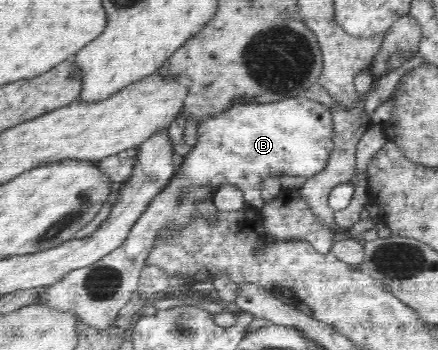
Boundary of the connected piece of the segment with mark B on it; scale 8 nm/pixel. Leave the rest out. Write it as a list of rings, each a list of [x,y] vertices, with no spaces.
[[[304,96],[286,97],[284,100],[272,102],[272,104],[234,104],[232,108],[210,116],[204,120],[204,124],[198,124],[197,141],[185,156],[179,171],[168,181],[166,187],[154,197],[148,204],[144,214],[136,220],[128,238],[119,248],[110,254],[98,259],[98,262],[84,268],[68,272],[62,280],[51,284],[42,291],[33,304],[45,304],[48,308],[55,308],[62,312],[73,312],[78,320],[96,329],[105,329],[116,316],[119,310],[131,299],[131,294],[137,291],[141,270],[146,265],[148,254],[155,248],[158,236],[162,228],[168,228],[171,232],[180,232],[192,222],[196,214],[198,202],[208,200],[214,195],[220,186],[231,184],[238,186],[244,195],[246,206],[252,206],[260,210],[264,205],[261,198],[262,182],[270,176],[316,176],[322,172],[330,160],[332,154],[332,112],[326,106],[316,100],[309,100]]]

